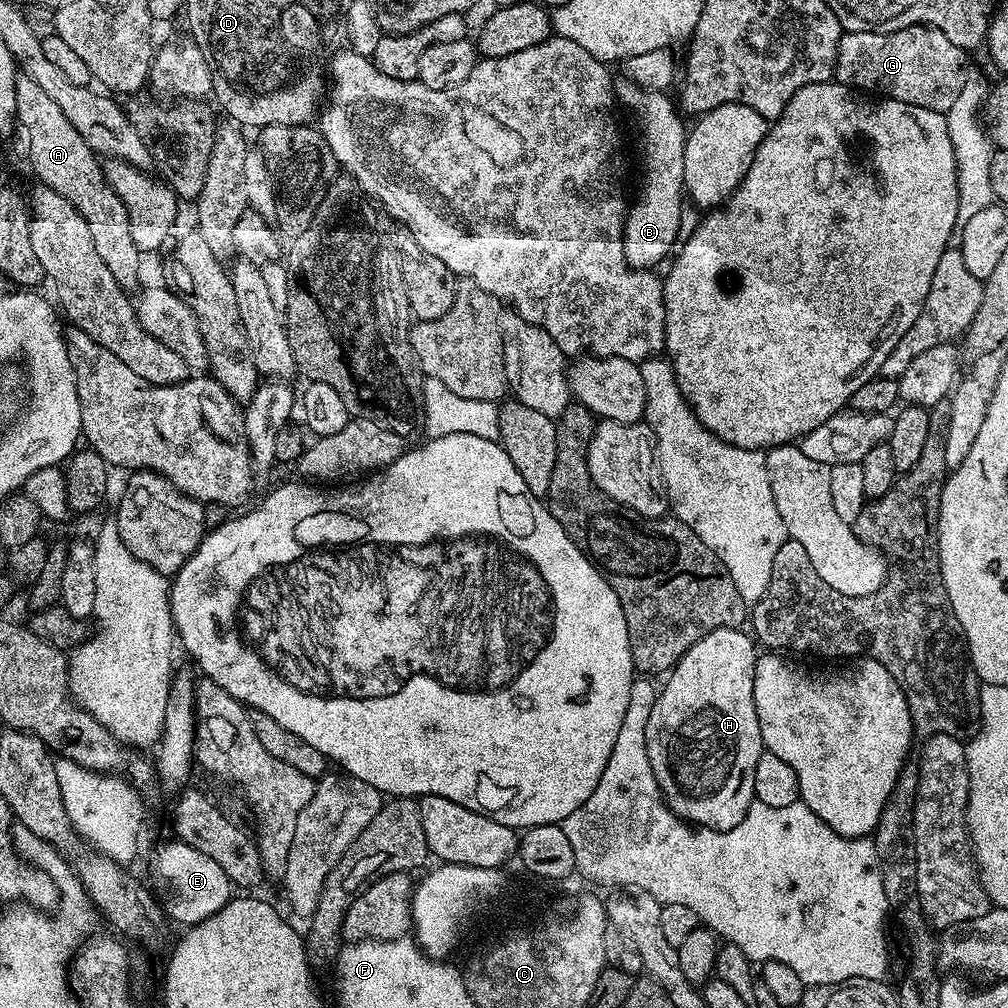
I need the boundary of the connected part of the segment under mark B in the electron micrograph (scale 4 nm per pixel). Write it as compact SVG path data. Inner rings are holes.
M631 82L623 83L617 83L614 91L619 103L623 107L625 104L640 123L641 176L640 193L633 204L631 201L624 217L624 260L632 268L652 270L657 267L655 264L663 265L677 247L675 234L678 233L678 222L686 201L684 163L688 134L685 117L678 111L671 95L648 92Z

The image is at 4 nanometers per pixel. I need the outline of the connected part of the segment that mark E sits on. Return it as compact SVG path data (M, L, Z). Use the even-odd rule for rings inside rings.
M171 842L156 856L152 872L156 875L156 888L159 903L173 921L191 926L218 914L234 896L234 885L227 874L206 854L179 842Z

